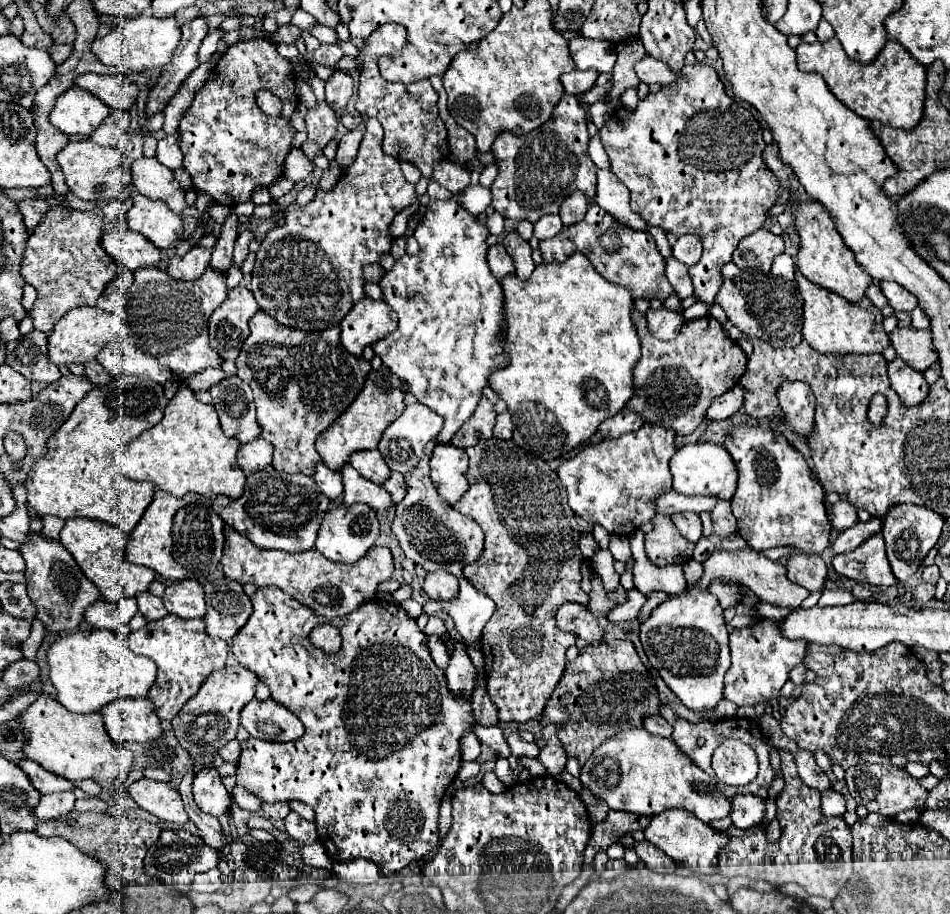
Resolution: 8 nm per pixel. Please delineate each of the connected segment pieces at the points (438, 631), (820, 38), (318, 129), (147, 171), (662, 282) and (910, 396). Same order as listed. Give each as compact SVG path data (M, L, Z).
M432 616L430 620L428 620L428 624L426 624L426 628L424 628L424 632L428 634L428 636L438 636L442 642L444 642L444 646L446 646L446 652L448 652L448 656L452 656L452 650L448 648L448 630L446 630L446 626L444 626L444 622L440 620L440 618L436 618L436 616Z
M820 20L818 28L816 28L814 32L804 34L804 36L802 36L802 40L804 40L804 42L826 42L826 40L830 40L832 36L834 36L832 26L830 26L826 20Z
M318 102L314 108L306 112L306 132L308 140L302 144L304 154L312 160L322 154L322 148L336 136L338 120L328 102Z
M140 158L132 164L132 184L142 196L166 202L176 214L182 214L186 208L186 192L176 182L172 170L162 166L156 158Z
M590 202L588 212L582 222L562 228L554 238L540 242L540 252L544 262L566 262L574 252L582 252L596 270L610 282L622 284L632 292L632 298L646 298L658 294L660 300L666 300L674 290L664 276L664 258L660 256L654 238L648 232L630 230L604 212L596 202Z
M894 358L892 362L888 362L888 378L890 386L902 398L904 406L916 406L918 402L922 402L922 398L926 398L928 384L924 376L904 364L902 358Z

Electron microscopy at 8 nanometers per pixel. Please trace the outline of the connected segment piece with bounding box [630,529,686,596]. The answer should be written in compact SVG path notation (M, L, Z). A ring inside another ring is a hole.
M638 529L630 536L632 554L634 554L634 588L650 596L652 592L680 594L686 588L682 565L670 564L662 568L652 566L644 554L645 533Z

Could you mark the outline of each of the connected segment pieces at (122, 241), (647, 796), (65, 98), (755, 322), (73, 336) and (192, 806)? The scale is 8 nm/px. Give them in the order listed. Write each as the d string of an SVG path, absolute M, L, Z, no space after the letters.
M106 230L102 248L132 272L138 268L158 266L160 262L160 250L142 238L142 234L134 234L132 230Z
M644 728L626 730L618 738L606 740L586 760L580 780L590 792L608 802L612 810L642 816L656 816L662 810L686 808L702 822L724 818L732 810L732 800L722 794L714 780L682 754L672 738L652 736Z
M72 86L58 96L56 106L50 114L50 122L70 136L90 136L102 124L108 112L110 108L100 98L78 86Z
M780 254L766 274L750 274L734 262L726 264L716 302L726 310L728 320L750 338L760 338L770 346L796 346L802 342L802 296L794 280L794 260L786 254Z
M88 306L74 308L62 316L62 320L54 328L54 332L48 336L48 358L56 366L62 366L62 364L70 366L72 362L86 364L86 362L94 360L96 354L108 342L114 340L114 334L116 334L116 330L112 328L108 312L104 312L100 308L88 308Z
M192 770L184 776L184 780L180 782L178 786L180 794L182 794L182 800L184 800L184 806L186 806L186 812L190 816L190 820L194 822L194 826L198 828L198 836L210 846L214 848L220 858L226 858L226 852L224 852L224 846L226 846L226 838L222 834L222 826L218 822L218 818L214 816L208 816L208 814L202 814L192 798Z

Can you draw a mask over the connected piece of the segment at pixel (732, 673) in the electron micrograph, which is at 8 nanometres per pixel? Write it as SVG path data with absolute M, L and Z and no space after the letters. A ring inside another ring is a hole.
M762 618L758 620L754 626L750 628L742 628L742 630L732 630L730 632L730 656L732 656L732 664L724 676L724 698L734 702L736 706L754 706L756 702L766 702L770 698L778 698L782 686L788 680L788 672L798 666L806 654L806 640L788 640L782 638L780 626L774 620Z

